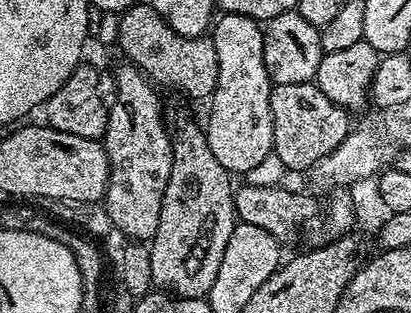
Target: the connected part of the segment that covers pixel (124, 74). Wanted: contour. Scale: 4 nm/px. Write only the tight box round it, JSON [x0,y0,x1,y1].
[104,63,172,231]

